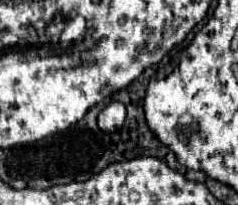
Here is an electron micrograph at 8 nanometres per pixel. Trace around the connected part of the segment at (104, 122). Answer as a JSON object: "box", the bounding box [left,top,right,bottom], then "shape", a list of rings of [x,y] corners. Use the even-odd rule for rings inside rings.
{"box":[99,102,125,132],"shape":[[[111,102],[99,114],[99,128],[103,132],[115,132],[125,122],[125,106],[123,102]]]}

